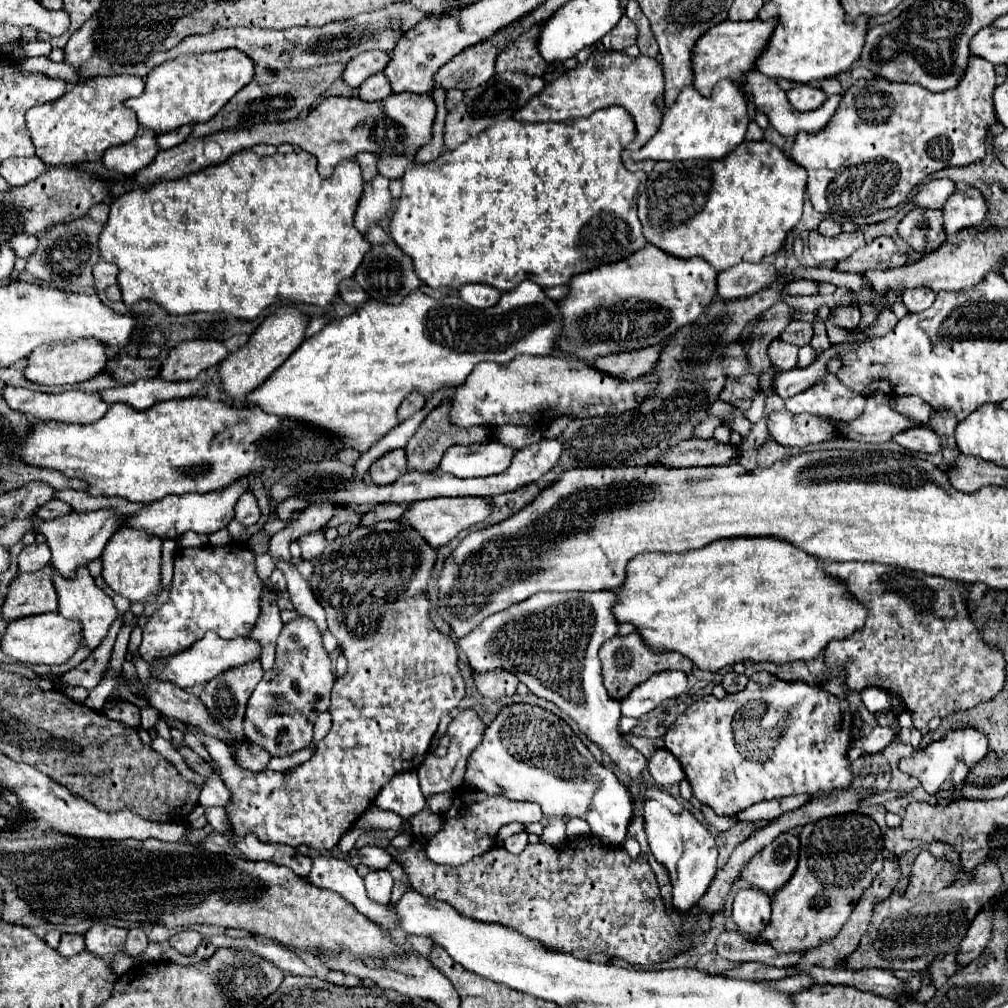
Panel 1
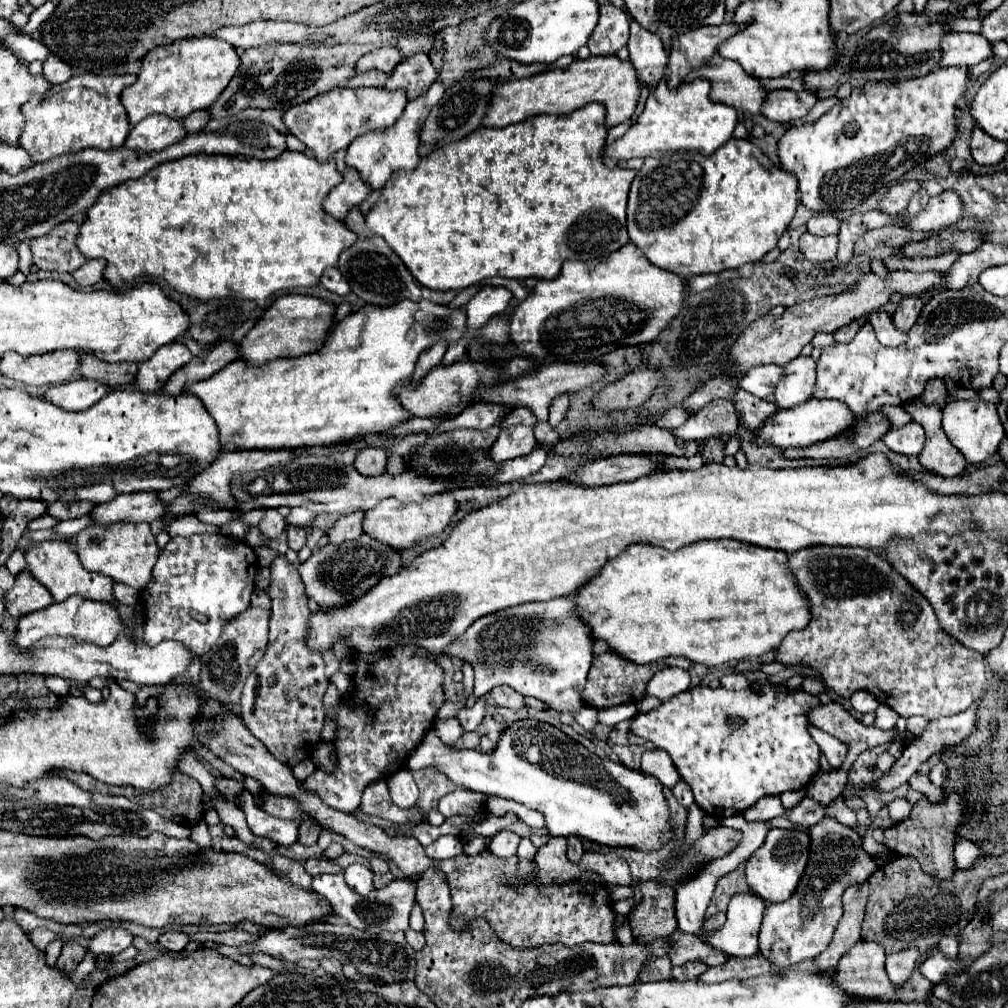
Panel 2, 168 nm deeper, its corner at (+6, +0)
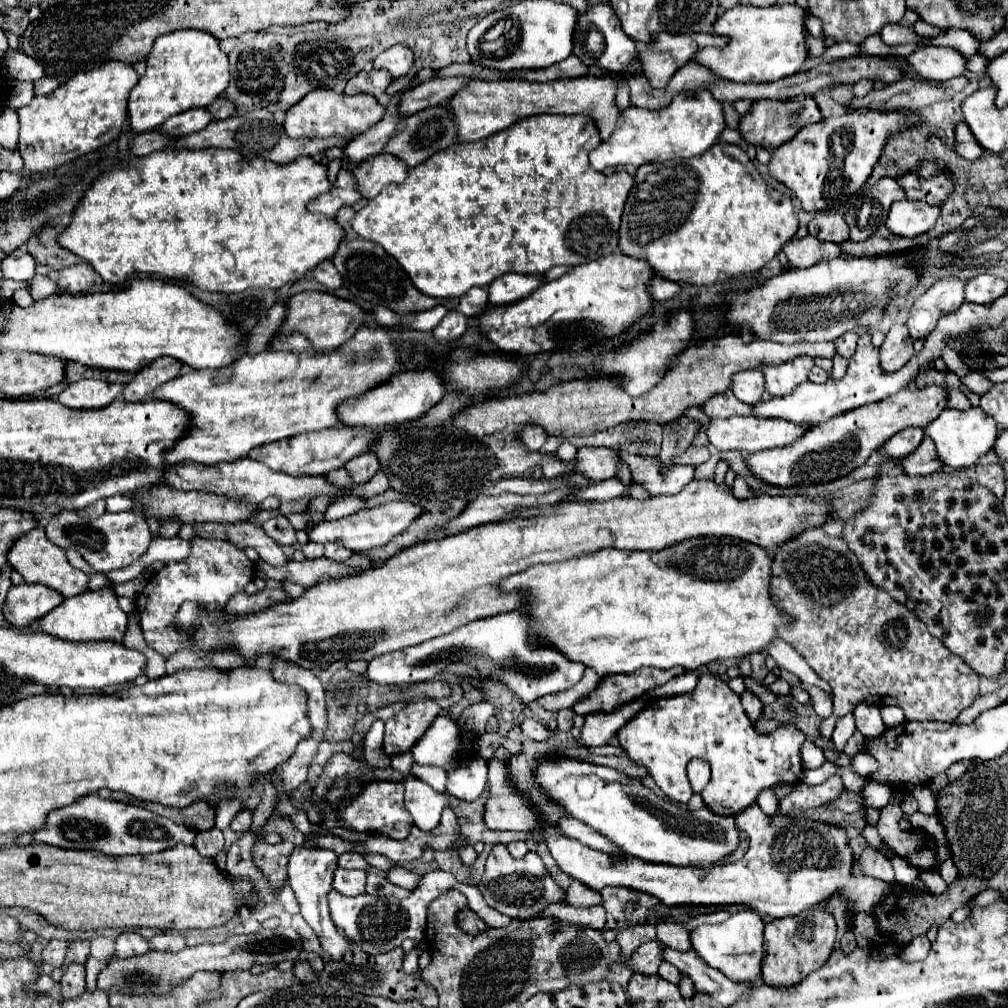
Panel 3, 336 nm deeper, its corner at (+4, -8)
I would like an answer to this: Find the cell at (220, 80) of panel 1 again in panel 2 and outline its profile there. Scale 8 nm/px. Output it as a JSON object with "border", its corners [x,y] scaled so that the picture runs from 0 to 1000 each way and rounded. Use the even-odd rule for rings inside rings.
{"border":[[[214,38],[179,40],[169,46],[149,50],[141,58],[137,79],[121,91],[119,99],[127,111],[129,123],[137,123],[149,113],[163,113],[171,119],[181,119],[188,111],[208,107],[224,89],[236,67],[238,58],[226,42]]]}

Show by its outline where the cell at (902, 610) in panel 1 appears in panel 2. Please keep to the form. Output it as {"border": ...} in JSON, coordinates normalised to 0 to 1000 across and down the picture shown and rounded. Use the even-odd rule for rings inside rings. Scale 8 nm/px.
{"border":[[[800,544],[800,548],[786,548],[782,552],[784,556],[784,565],[788,567],[792,579],[796,581],[796,585],[800,587],[804,599],[806,599],[806,607],[808,607],[808,619],[804,619],[804,623],[798,623],[796,627],[786,627],[784,631],[780,631],[780,635],[774,639],[772,643],[772,657],[782,659],[782,661],[802,661],[808,663],[810,667],[813,667],[813,671],[817,673],[819,681],[825,683],[831,690],[835,692],[843,692],[845,687],[849,685],[861,685],[865,687],[875,698],[883,700],[885,704],[889,704],[895,712],[903,712],[903,710],[917,710],[919,714],[931,714],[935,710],[946,710],[950,706],[960,704],[970,690],[976,688],[978,679],[980,679],[980,671],[978,671],[978,653],[972,647],[960,645],[956,643],[956,639],[948,637],[946,631],[938,629],[933,623],[931,611],[925,603],[925,599],[897,573],[893,571],[893,567],[887,567],[885,560],[879,558],[877,552],[867,550],[867,548],[859,548],[855,544]]]}

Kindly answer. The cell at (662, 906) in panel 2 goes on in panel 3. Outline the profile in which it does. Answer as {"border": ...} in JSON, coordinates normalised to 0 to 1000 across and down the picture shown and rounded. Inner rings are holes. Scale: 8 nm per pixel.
{"border":[[[665,915],[663,917],[653,917],[651,919],[651,931],[665,940],[671,940],[675,944],[683,944],[687,942],[687,935],[685,935],[685,925],[675,917],[675,915]]]}

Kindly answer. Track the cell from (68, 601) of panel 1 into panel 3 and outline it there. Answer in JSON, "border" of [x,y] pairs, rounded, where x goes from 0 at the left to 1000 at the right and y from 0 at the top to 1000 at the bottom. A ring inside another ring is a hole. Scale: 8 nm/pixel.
{"border":[[[36,520],[36,524],[32,524],[30,528],[26,530],[20,530],[12,544],[8,546],[8,560],[20,567],[24,571],[26,577],[36,577],[36,579],[44,579],[44,581],[50,581],[54,585],[58,585],[63,593],[69,593],[69,591],[75,591],[83,585],[87,585],[87,569],[75,565],[67,554],[65,554],[65,548],[62,544],[56,544],[56,540],[52,540],[46,530],[44,530],[44,522],[42,520]]]}

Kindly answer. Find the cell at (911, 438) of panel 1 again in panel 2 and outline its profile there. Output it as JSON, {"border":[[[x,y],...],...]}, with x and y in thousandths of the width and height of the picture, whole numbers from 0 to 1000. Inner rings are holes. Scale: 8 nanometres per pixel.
{"border":[[[899,421],[895,425],[885,425],[881,427],[877,433],[875,433],[875,438],[885,446],[885,448],[891,448],[891,450],[907,450],[911,452],[917,444],[917,425],[913,421]]]}

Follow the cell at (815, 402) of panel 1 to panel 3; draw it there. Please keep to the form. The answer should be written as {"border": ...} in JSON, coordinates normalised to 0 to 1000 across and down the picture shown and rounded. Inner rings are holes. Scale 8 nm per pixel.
{"border":[[[790,353],[784,359],[776,359],[770,363],[758,363],[758,385],[766,393],[778,393],[778,389],[786,389],[790,381],[802,377],[802,369],[808,363],[808,357],[804,353]]]}

